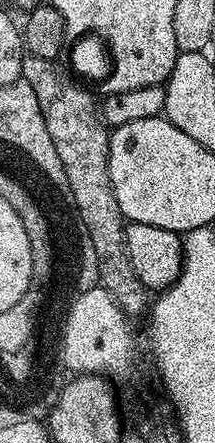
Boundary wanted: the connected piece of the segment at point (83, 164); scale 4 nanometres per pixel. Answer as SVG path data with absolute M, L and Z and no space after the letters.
M27 55L22 62L21 79L26 80L32 90L36 90L36 102L40 102L48 134L52 134L52 142L56 142L56 154L60 154L78 216L94 247L99 285L121 306L127 317L143 317L149 309L150 294L140 278L136 277L126 253L126 220L116 202L110 181L110 132L100 115L96 100L94 104L94 96L89 92L91 89L79 83L60 65L52 60Z

